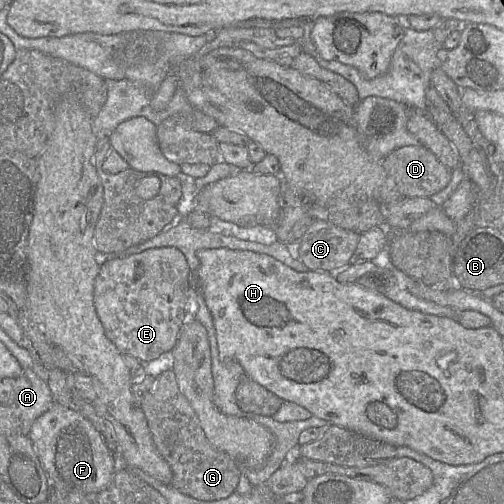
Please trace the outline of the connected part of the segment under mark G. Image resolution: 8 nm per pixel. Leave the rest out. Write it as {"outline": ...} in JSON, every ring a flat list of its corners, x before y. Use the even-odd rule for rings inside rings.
{"outline":[[166,370,155,377,139,407,145,414,157,451,172,470,172,488,202,501,224,499,236,490,242,475,238,462,208,441,197,414,179,389,173,370]]}

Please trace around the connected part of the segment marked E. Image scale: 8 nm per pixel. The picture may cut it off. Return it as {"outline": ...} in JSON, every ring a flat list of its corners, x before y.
{"outline":[[176,247,149,248,139,253,110,257,100,265,94,284,94,306,106,336,122,354,134,356,142,362,172,351,182,325,188,319,186,302,192,278,185,255]]}

